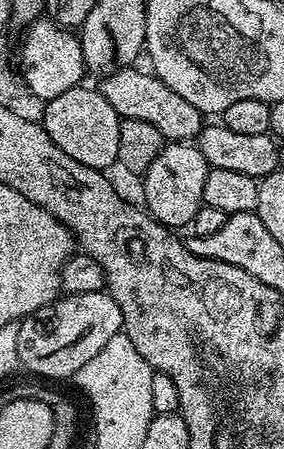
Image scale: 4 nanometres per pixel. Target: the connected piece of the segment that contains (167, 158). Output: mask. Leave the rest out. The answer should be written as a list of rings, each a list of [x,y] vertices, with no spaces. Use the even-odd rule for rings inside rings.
[[[169,142],[162,145],[155,160],[145,169],[144,209],[163,226],[178,228],[188,227],[192,223],[195,212],[203,205],[203,180],[207,180],[207,172],[211,167],[197,151],[196,145],[188,142]]]

